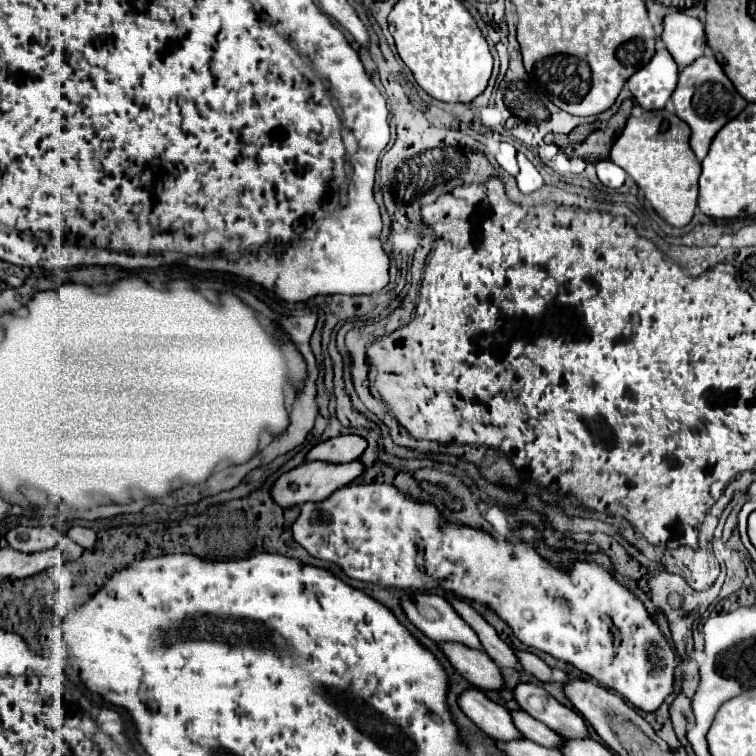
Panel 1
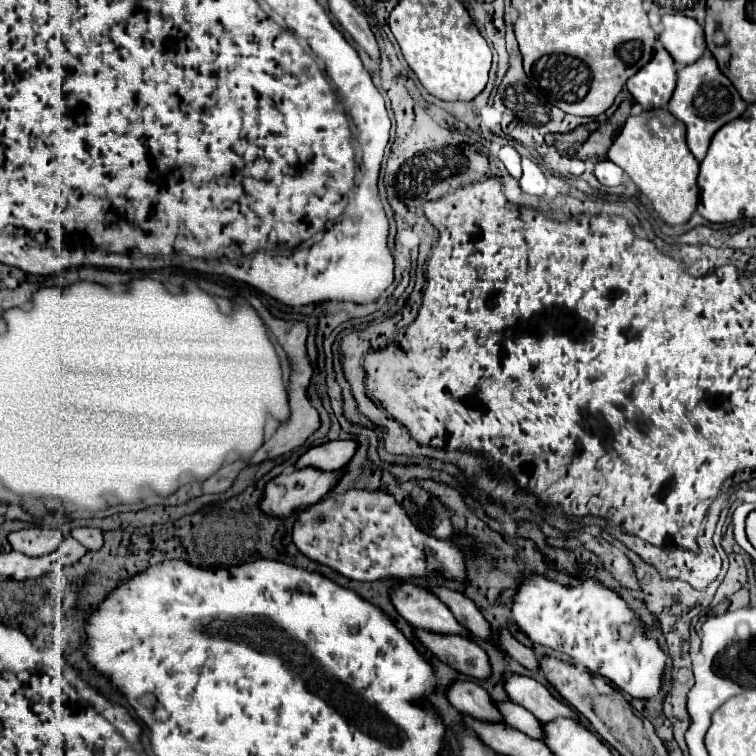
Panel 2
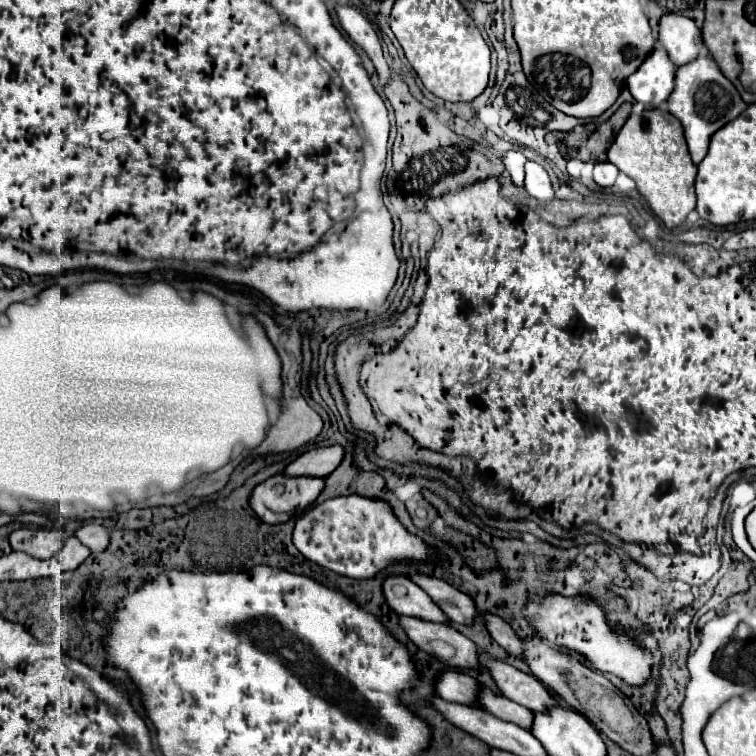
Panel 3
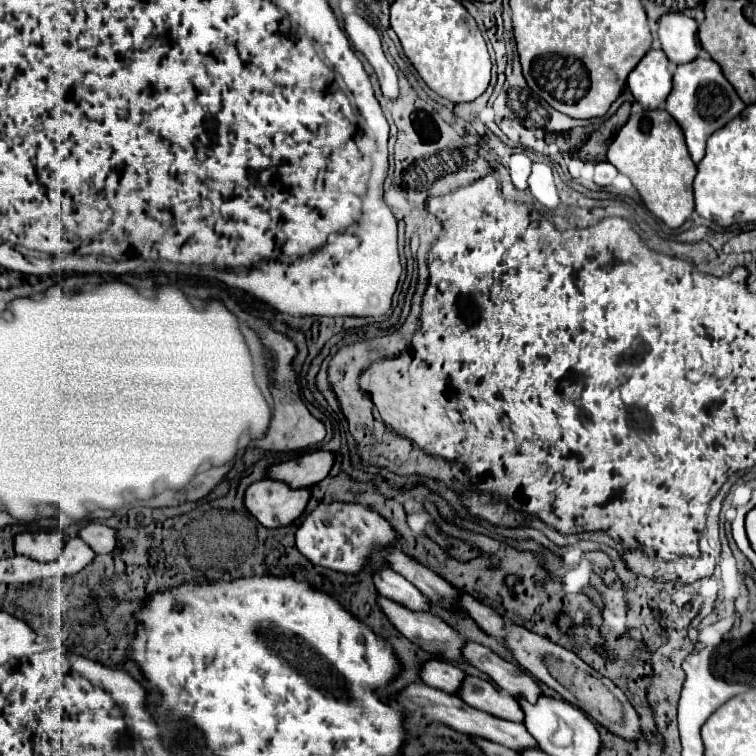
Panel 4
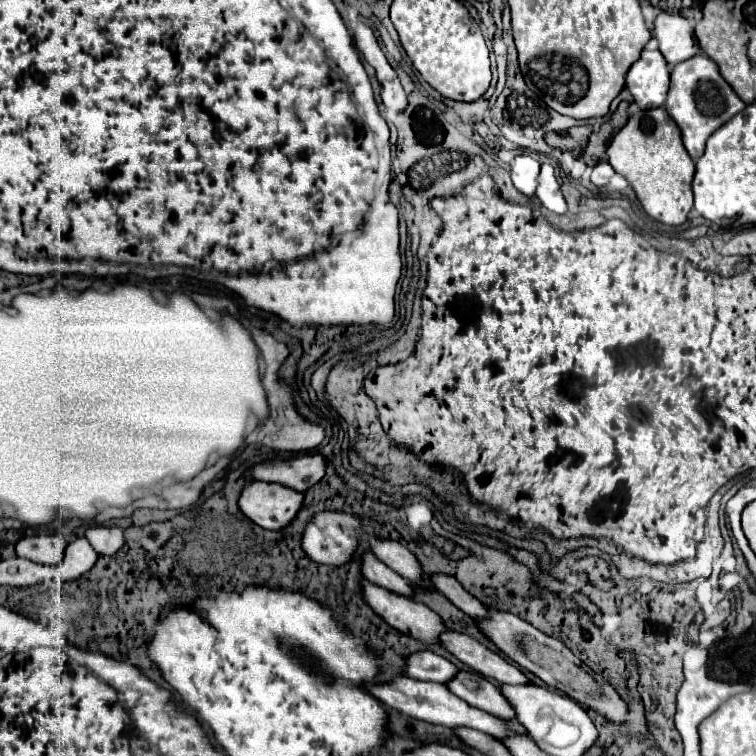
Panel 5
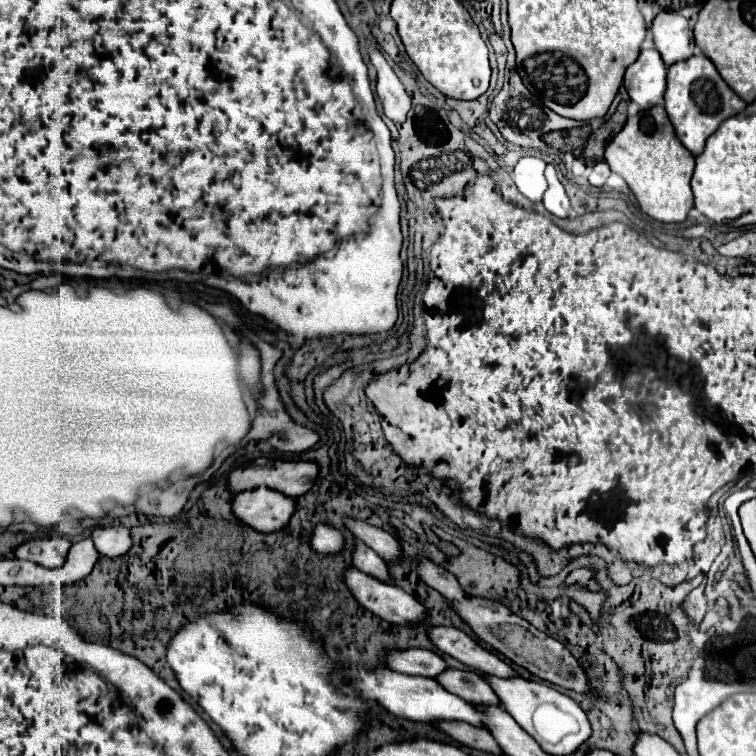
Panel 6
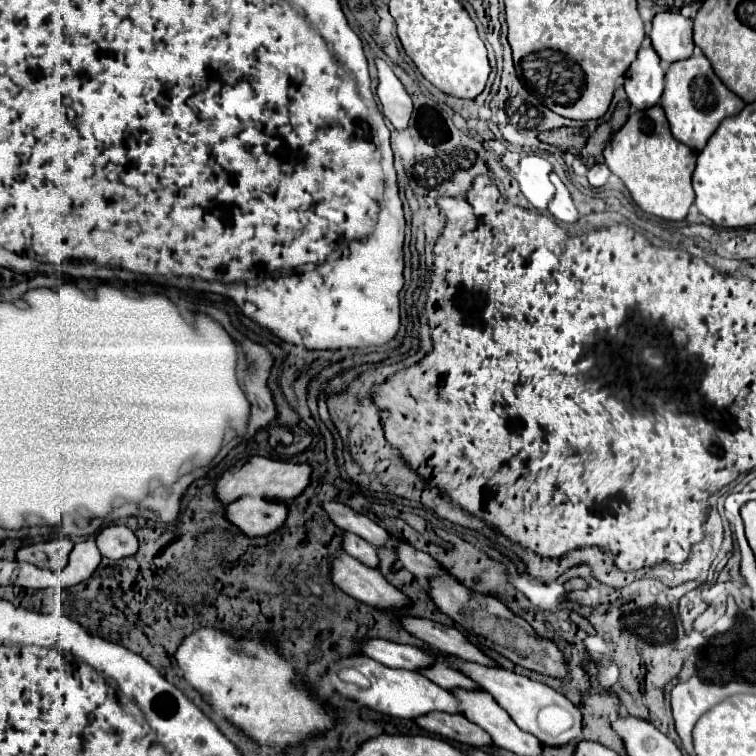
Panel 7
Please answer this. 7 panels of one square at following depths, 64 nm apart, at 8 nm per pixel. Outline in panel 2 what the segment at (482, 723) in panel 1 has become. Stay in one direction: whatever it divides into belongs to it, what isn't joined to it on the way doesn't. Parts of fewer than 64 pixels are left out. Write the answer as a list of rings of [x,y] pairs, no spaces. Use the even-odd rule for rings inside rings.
[[[474,680],[452,682],[446,690],[446,698],[456,710],[464,714],[470,714],[486,722],[502,722],[502,716],[498,708],[492,704],[492,700],[488,698],[488,692]]]

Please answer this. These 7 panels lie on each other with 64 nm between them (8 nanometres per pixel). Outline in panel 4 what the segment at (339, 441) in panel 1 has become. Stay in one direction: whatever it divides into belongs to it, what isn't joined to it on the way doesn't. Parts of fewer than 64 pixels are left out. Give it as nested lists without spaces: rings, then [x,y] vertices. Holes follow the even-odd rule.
[[[328,450],[306,452],[294,460],[272,464],[266,472],[266,478],[286,482],[292,488],[310,488],[328,476],[332,462],[334,456]]]

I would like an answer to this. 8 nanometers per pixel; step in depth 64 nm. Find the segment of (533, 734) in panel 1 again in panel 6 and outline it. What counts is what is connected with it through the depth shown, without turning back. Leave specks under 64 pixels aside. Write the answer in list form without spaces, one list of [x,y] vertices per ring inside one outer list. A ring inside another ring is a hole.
[[[448,666],[444,672],[440,672],[440,676],[436,676],[436,682],[444,686],[448,692],[464,698],[466,702],[498,704],[498,698],[486,684],[486,680],[472,670],[456,670]]]

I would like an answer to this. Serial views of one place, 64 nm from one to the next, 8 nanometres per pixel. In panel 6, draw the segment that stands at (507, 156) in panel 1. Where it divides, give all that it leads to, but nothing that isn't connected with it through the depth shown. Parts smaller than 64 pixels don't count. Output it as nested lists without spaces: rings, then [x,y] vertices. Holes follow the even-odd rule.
[[[524,156],[518,160],[518,164],[512,170],[512,178],[518,186],[518,190],[532,202],[542,202],[542,196],[546,192],[546,178],[544,178],[546,162],[536,156]]]

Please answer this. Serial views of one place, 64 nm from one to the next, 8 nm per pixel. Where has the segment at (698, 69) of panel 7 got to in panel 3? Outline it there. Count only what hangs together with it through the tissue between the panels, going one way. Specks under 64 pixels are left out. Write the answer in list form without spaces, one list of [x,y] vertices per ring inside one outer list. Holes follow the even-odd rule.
[[[700,56],[690,64],[684,64],[676,70],[674,92],[666,102],[666,108],[676,116],[684,128],[684,136],[690,148],[694,164],[700,164],[708,152],[710,136],[720,130],[724,124],[740,116],[746,108],[746,102],[740,98],[734,84],[720,72],[718,64],[710,56]]]

